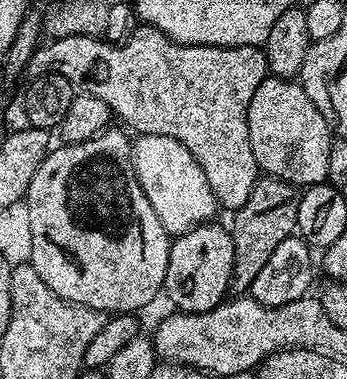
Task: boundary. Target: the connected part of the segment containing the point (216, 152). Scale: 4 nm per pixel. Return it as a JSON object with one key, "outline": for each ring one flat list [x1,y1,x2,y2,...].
{"outline":[[152,28,142,29,142,34,134,33,126,37,120,44,114,44,104,40,91,37,65,37,50,41,49,45,40,45,32,54,30,67,37,74,55,73,63,76,78,91,95,96,103,100,112,108,114,115,118,119,122,118,126,122,124,125,130,131,137,134,154,134,155,136,171,136,171,140,179,140,191,152,191,156,199,164,203,176,207,176,207,184,211,184,211,192,217,198,218,207,229,209,229,212,236,212,243,204,247,204,247,196,257,187,259,181,259,171,255,152,251,152,251,136,249,135,249,125,247,124,247,108,251,104,251,96,255,96,255,88,263,84,263,80,269,74,269,65,265,59,265,51,259,46,183,46,180,42,172,42,165,34,160,34,158,30]]}

